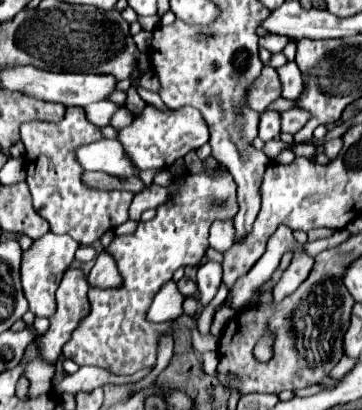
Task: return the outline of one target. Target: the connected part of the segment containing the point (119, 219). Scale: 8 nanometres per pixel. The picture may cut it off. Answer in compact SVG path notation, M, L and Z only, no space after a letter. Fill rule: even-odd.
M71 106L63 122L25 122L21 126L21 140L27 158L27 184L33 196L33 206L51 224L51 232L69 234L81 246L89 246L101 238L103 232L123 224L133 200L125 190L99 190L83 182L83 168L75 156L79 146L103 140L103 128L89 122L83 108Z

